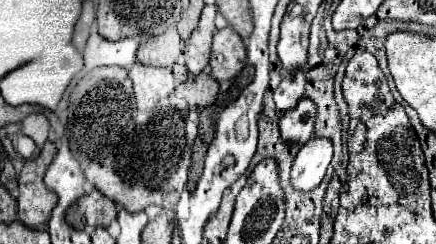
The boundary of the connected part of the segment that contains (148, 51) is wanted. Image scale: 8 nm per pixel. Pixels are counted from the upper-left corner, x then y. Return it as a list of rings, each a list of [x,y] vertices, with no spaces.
[[[175,28],[167,30],[157,38],[149,38],[137,50],[137,62],[147,66],[167,66],[171,68],[182,55],[181,38]]]

